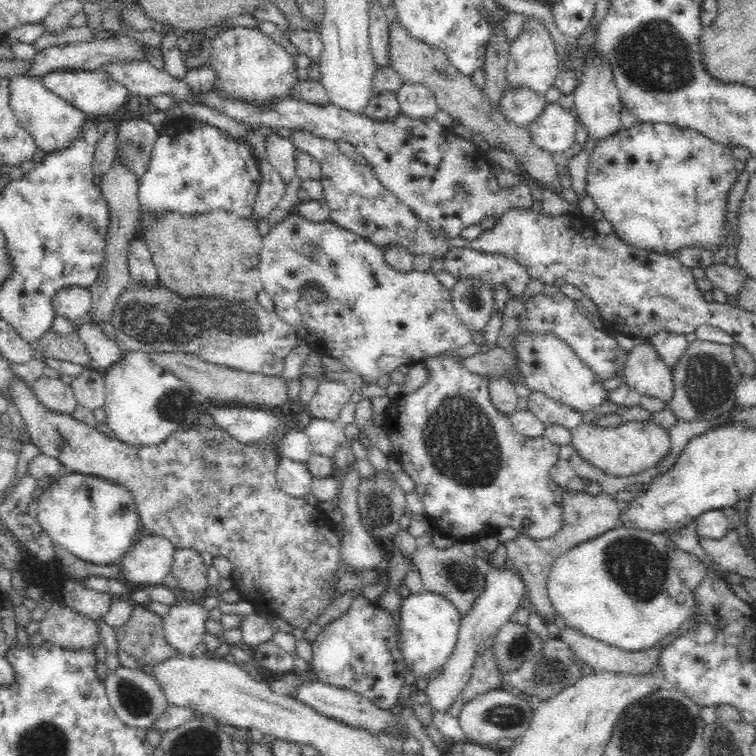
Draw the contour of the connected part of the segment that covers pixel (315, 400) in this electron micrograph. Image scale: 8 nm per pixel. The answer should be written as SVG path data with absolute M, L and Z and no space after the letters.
M321 378L316 394L307 404L312 417L336 422L340 418L343 406L351 400L351 390L341 381Z

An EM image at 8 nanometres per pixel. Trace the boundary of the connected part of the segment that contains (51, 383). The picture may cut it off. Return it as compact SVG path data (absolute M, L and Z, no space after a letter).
M42 375L33 382L38 399L53 412L64 412L71 415L78 408L78 400L71 384L59 378Z

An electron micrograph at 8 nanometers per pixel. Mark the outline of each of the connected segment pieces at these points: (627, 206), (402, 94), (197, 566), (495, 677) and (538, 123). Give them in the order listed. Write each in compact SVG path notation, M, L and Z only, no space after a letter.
M637 121L632 126L622 126L616 136L612 136L608 140L602 140L601 143L596 143L593 152L589 156L586 184L587 192L592 197L596 208L604 214L603 219L608 220L612 225L613 235L630 248L670 256L676 256L681 251L686 250L686 248L697 248L698 250L712 253L712 255L720 252L720 250L728 250L728 248L736 251L738 244L741 243L742 235L740 235L740 229L738 229L736 220L730 220L730 214L728 214L730 212L728 208L730 208L732 188L738 184L739 173L736 170L736 161L728 145L708 138L708 136L698 131L698 129L667 122L647 123Z
M402 83L396 95L401 111L410 118L434 117L439 110L433 92L422 83Z
M178 548L172 553L169 574L176 578L179 588L197 592L208 586L208 568L193 548Z
M486 650L475 660L468 680L459 692L458 698L465 702L492 689L500 689L501 678L501 674L495 669L492 662L491 650Z
M547 103L544 112L528 128L532 140L548 152L565 152L576 142L578 121L569 109Z

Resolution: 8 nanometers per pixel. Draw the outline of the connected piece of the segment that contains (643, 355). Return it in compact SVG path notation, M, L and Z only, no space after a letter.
M636 344L627 355L624 370L627 385L640 397L656 398L670 405L674 397L673 374L650 344Z

